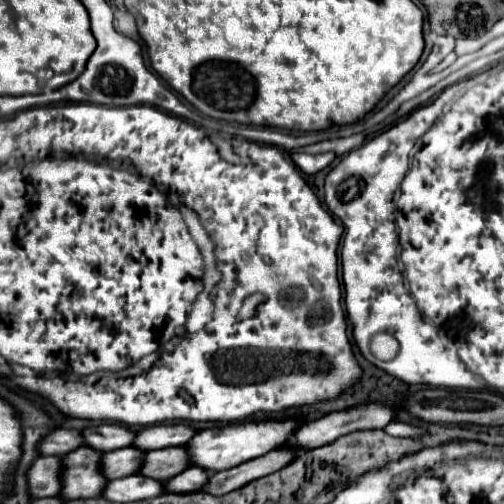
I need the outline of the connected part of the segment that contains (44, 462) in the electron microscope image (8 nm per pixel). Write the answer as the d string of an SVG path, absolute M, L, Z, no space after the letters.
M37 457L27 471L31 499L59 495L61 489L59 475L61 475L61 457Z

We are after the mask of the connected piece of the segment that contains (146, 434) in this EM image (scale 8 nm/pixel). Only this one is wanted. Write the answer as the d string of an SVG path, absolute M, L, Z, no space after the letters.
M153 425L139 431L131 445L141 451L179 447L179 445L185 445L193 435L195 431L187 425Z

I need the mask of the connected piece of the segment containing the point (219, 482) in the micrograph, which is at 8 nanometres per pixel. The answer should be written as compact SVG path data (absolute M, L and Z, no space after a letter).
M283 447L273 449L267 455L261 455L261 457L251 459L251 461L245 461L245 463L233 467L233 469L211 473L209 481L201 487L201 491L209 493L209 495L231 493L231 491L241 489L243 485L251 483L253 479L259 479L259 477L265 477L269 473L279 471L281 467L289 465L295 457L297 457L297 451L283 449Z

